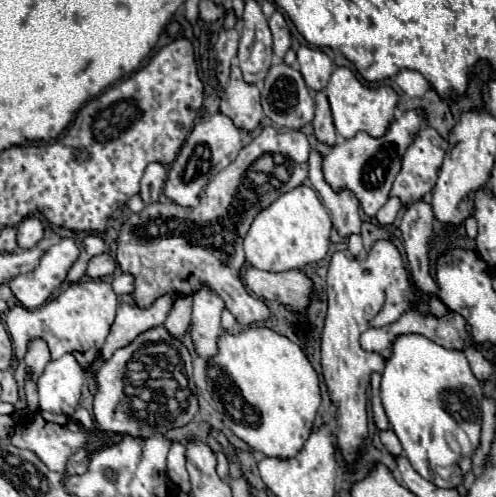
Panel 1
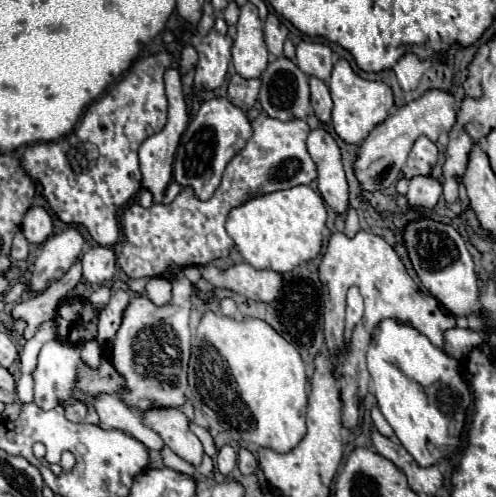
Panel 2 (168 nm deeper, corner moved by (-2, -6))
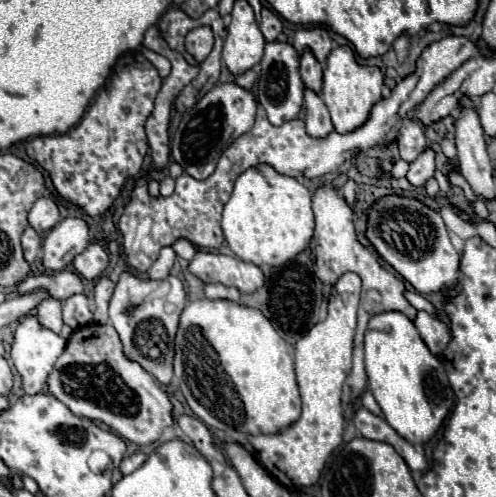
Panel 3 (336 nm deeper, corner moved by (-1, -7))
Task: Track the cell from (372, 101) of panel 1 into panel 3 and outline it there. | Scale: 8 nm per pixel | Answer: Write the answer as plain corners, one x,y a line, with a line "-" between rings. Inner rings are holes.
336,47
328,55
322,83
322,99
330,111
332,123
338,133
356,131
358,127
362,127
362,123
366,123
374,103
382,99
382,85
384,85
382,71
378,67
358,65
350,47

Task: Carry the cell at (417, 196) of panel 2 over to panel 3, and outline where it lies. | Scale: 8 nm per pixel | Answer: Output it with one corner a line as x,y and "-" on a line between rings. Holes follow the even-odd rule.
426,149
414,163
410,163
410,169
408,169
406,179
414,187
424,187
428,179
434,179
434,173
436,173
434,151
432,149

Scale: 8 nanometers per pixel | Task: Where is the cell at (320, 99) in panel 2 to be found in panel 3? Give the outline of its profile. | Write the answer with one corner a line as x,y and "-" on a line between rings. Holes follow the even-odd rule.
304,53
300,59
300,75
306,89
314,93
322,93
322,65
314,59
312,53

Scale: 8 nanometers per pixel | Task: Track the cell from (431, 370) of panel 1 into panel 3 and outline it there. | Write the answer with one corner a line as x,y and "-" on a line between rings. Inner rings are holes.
396,311
380,313
370,319
364,349
368,387
388,425
412,445
428,443
454,407
454,391
450,391
450,381
446,379
440,359
430,353
414,323

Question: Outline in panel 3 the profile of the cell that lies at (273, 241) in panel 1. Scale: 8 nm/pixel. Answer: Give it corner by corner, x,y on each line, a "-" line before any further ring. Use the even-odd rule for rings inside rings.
258,165
242,173
230,201
224,205
222,231
236,257
254,265
280,267
302,253
314,235
312,193
294,177
276,173
268,165

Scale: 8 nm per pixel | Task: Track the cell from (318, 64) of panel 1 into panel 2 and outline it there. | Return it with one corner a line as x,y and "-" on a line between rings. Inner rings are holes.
303,40
297,44
295,62
307,76
317,76
323,82
327,82
327,78
331,76
333,52
323,42
305,42

